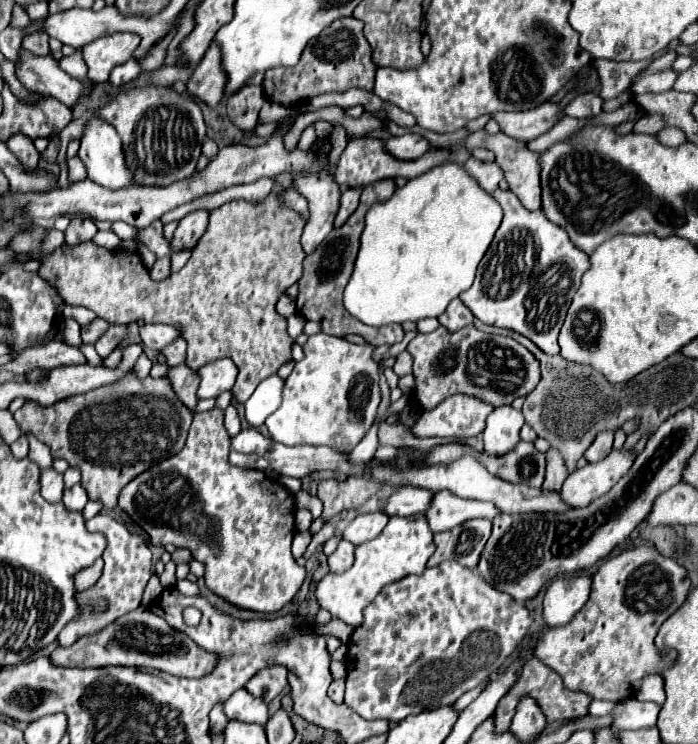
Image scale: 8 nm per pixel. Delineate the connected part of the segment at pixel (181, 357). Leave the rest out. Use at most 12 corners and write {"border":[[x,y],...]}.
{"border":[[181,337],[161,349],[167,365],[185,363],[187,345]]}

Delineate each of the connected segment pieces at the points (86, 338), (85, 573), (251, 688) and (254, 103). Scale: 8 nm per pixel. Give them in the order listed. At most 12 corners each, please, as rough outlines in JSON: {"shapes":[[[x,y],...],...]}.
{"shapes":[[[95,319],[81,327],[83,343],[93,345],[105,329],[107,321]],[[97,559],[75,577],[77,591],[87,591],[99,581],[103,561]],[[281,665],[263,669],[245,689],[269,703],[287,687]],[[239,89],[227,101],[231,123],[253,131],[265,95]]]}

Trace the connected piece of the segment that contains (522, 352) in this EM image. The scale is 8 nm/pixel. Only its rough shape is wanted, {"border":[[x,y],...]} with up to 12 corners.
{"border":[[417,335],[413,401],[455,393],[495,407],[529,395],[539,361],[511,337]]}

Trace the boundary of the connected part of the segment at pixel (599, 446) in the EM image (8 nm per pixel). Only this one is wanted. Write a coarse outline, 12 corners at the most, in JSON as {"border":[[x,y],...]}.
{"border":[[601,431],[585,451],[587,463],[611,453],[613,431]]}

